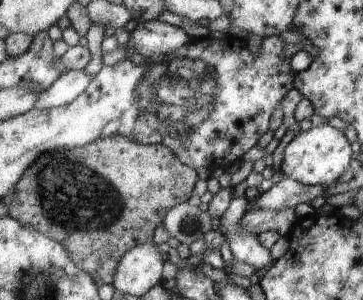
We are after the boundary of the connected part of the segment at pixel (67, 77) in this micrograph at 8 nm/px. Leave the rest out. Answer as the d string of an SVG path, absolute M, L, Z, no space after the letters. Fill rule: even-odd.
M78 68L75 70L69 70L65 72L61 78L58 79L57 82L54 83L53 86L46 89L37 100L35 104L35 108L39 108L44 110L45 108L58 108L64 105L69 105L73 103L74 99L77 99L82 93L87 91L89 85L91 85L93 76L89 76L85 70L79 70Z

